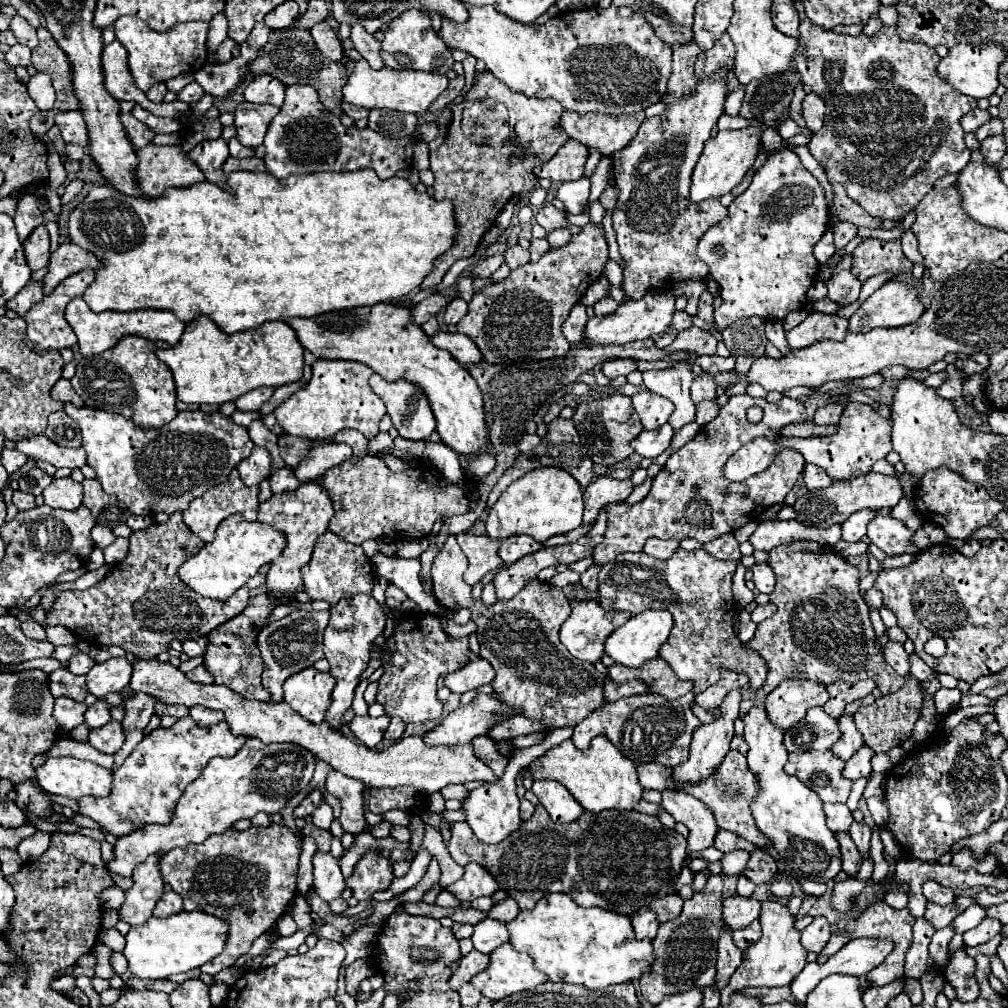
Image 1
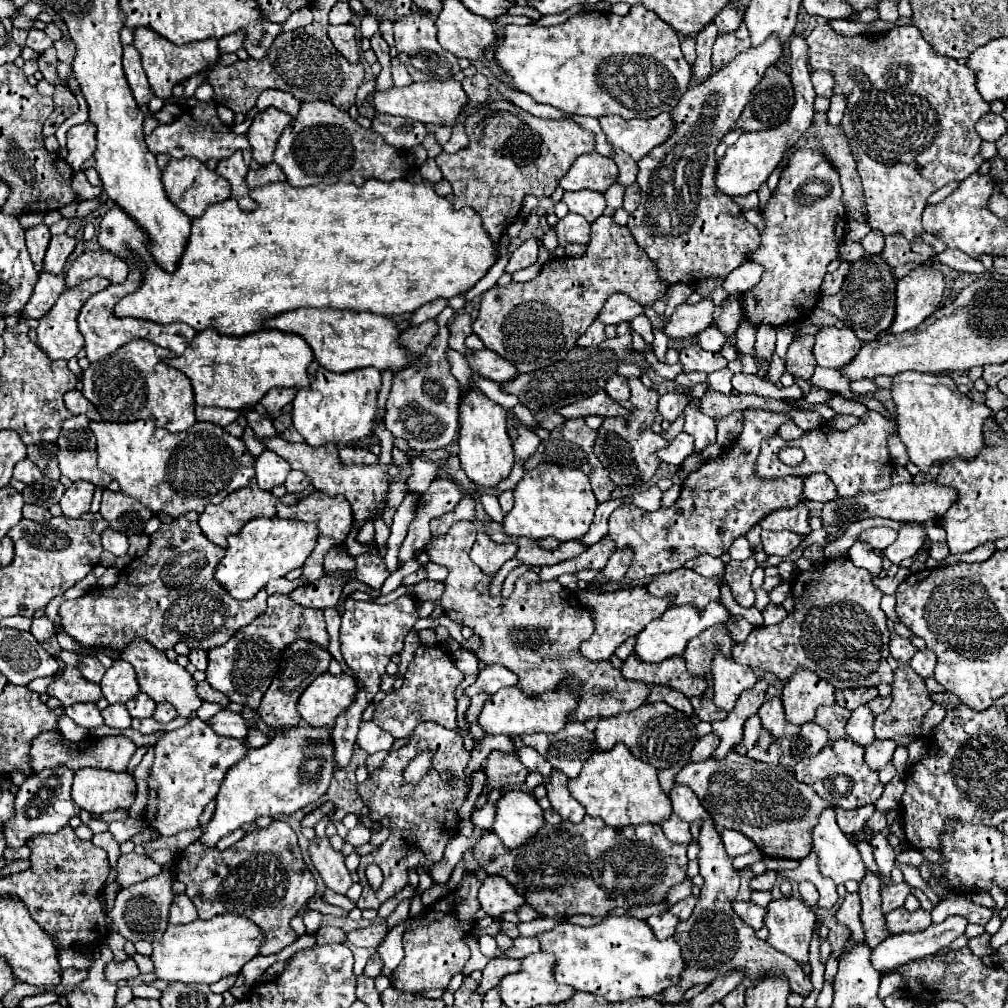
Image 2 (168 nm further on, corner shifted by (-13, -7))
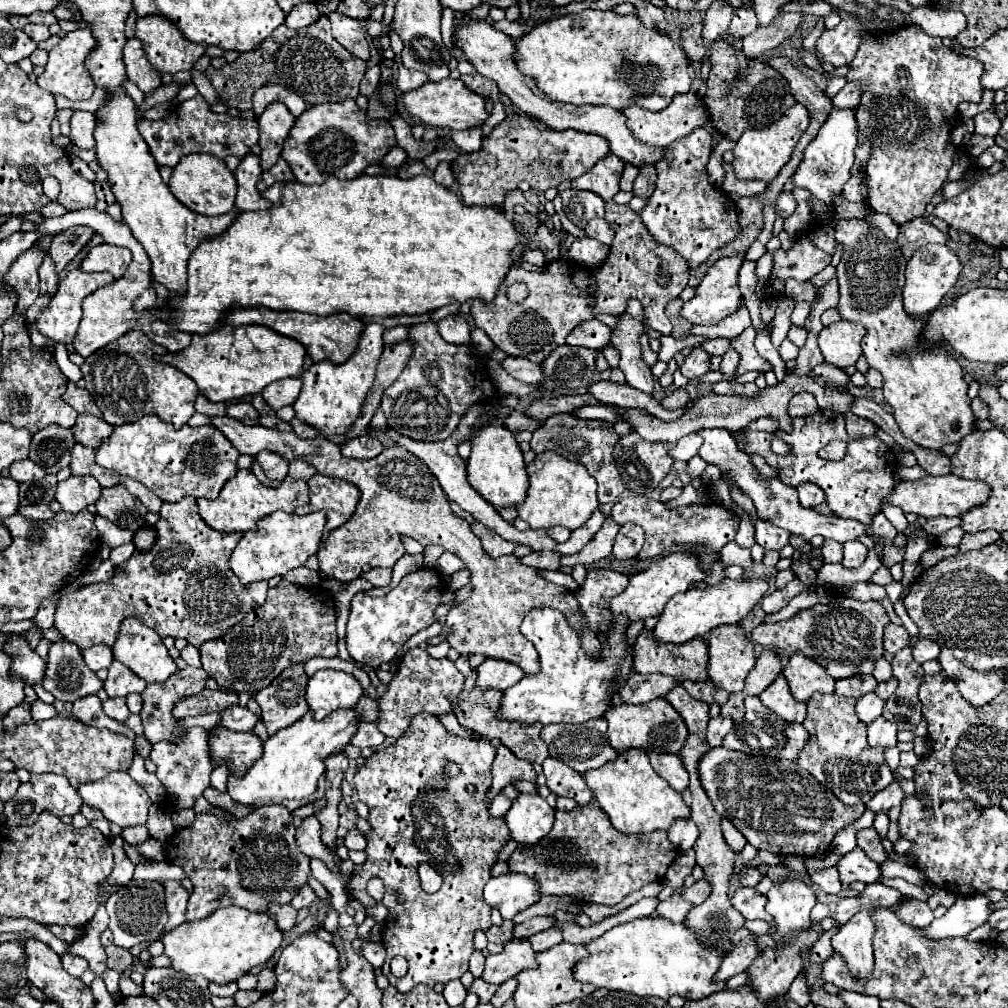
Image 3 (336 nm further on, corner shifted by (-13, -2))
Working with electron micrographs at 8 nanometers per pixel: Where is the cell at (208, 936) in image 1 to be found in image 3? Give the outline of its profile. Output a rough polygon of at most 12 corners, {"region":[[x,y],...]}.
{"region":[[218,908],[162,936],[170,968],[236,982],[282,942],[270,916]]}

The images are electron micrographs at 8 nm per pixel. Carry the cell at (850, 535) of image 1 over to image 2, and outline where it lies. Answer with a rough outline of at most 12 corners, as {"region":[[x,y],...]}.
{"region":[[862,541],[850,547],[848,557],[856,567],[878,577],[882,557]]}

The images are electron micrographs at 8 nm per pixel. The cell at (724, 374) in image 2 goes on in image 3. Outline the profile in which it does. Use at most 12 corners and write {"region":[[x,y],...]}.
{"region":[[730,348],[722,356],[720,372],[730,378],[738,368],[738,354]]}

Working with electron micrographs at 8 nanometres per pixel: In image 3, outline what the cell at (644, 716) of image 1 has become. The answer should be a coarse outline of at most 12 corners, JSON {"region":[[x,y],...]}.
{"region":[[664,700],[606,710],[614,750],[680,754],[682,716]]}

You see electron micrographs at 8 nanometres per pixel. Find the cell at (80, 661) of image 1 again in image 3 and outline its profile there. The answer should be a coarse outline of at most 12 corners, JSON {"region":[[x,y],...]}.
{"region":[[108,646],[82,650],[82,658],[90,670],[108,668],[112,650]]}

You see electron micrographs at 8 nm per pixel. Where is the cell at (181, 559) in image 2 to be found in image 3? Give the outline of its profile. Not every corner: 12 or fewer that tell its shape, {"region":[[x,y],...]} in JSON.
{"region":[[196,498],[164,504],[152,550],[58,602],[80,650],[122,620],[200,648],[264,604]]}

